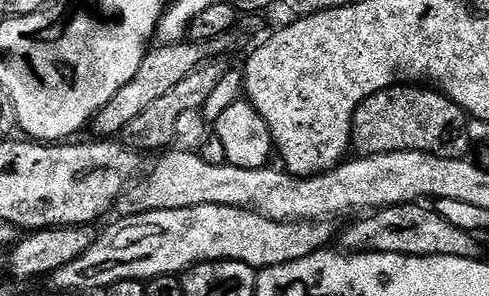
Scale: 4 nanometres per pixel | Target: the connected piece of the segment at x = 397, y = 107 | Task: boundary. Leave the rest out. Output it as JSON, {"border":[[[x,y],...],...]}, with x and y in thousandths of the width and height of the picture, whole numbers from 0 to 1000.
{"border":[[[822,280],[804,287],[798,301],[775,307],[759,321],[726,375],[722,392],[722,470],[718,480],[732,520],[748,530],[783,524],[785,517],[822,517],[824,510],[849,510],[851,517],[879,517],[892,530],[930,537],[949,534],[963,493],[955,459],[955,385],[935,358],[928,341],[896,314],[883,294],[863,294],[853,280]]]}

